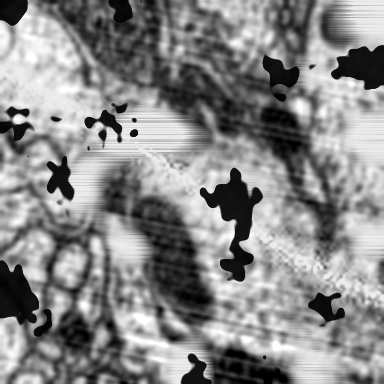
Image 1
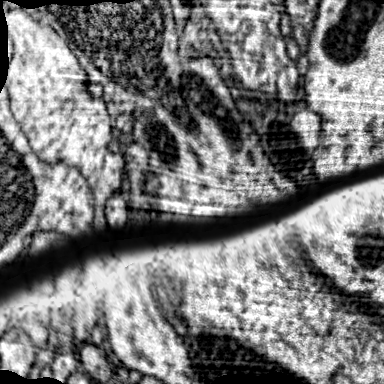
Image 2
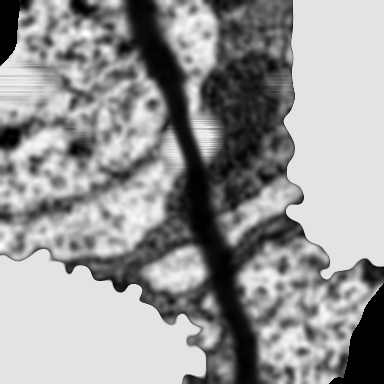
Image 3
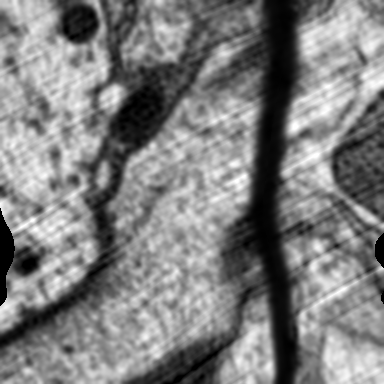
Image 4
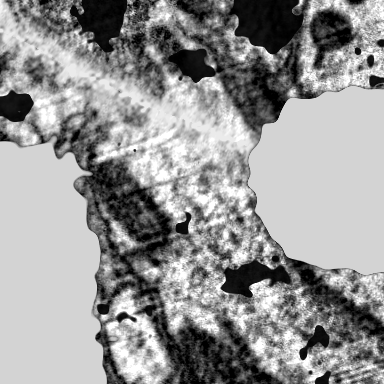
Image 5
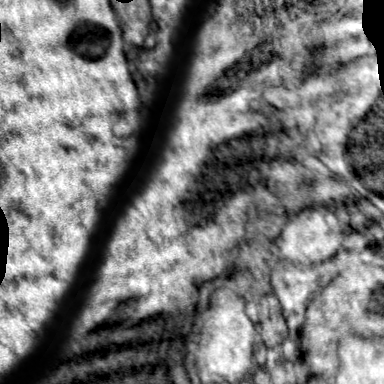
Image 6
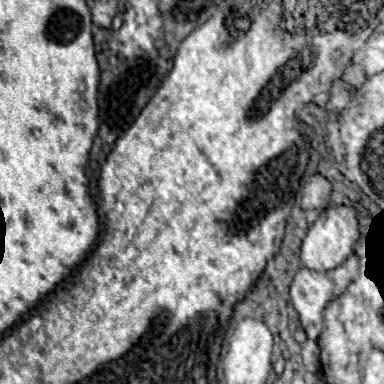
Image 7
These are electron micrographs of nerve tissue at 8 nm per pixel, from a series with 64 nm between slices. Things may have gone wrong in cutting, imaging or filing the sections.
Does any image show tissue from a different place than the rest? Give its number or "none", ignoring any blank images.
3

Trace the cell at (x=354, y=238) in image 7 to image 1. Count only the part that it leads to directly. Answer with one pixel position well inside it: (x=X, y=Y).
(x=67, y=267)

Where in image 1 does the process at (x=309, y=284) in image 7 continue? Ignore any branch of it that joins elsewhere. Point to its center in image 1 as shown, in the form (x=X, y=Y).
(x=57, y=303)

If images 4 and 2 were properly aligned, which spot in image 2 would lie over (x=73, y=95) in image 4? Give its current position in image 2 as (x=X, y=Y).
(x=341, y=118)

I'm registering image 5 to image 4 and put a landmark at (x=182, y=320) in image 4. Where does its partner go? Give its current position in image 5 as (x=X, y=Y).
(x=227, y=315)

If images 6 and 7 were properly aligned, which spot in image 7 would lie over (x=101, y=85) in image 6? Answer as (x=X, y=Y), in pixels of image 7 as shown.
(x=69, y=67)

